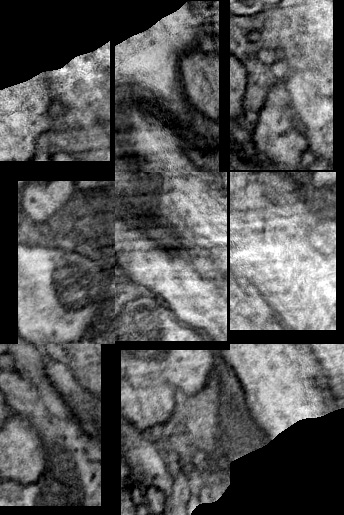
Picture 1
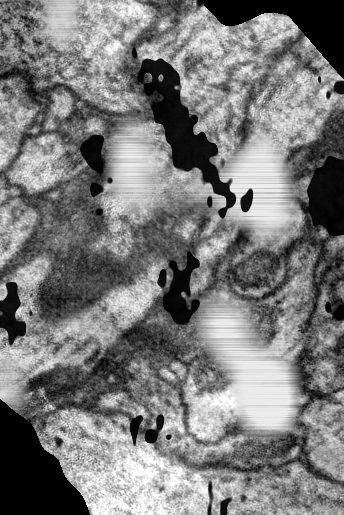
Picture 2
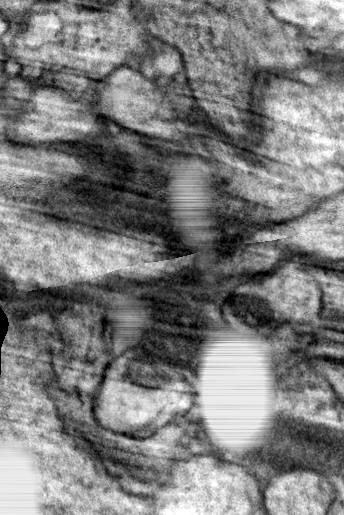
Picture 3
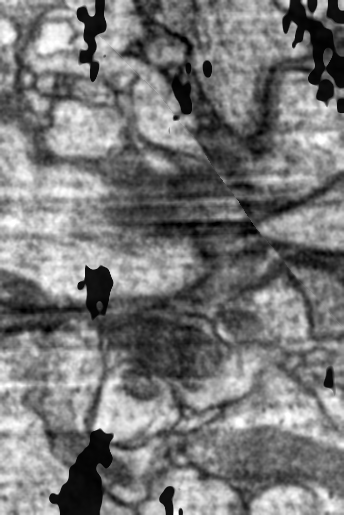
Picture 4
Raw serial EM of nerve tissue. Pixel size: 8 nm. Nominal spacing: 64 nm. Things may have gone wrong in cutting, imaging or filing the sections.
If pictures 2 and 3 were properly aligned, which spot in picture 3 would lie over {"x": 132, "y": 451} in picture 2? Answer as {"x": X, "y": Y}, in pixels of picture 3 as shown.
{"x": 34, "y": 377}

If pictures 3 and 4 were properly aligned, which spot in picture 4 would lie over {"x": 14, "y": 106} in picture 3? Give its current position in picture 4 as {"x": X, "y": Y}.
{"x": 31, "y": 120}

